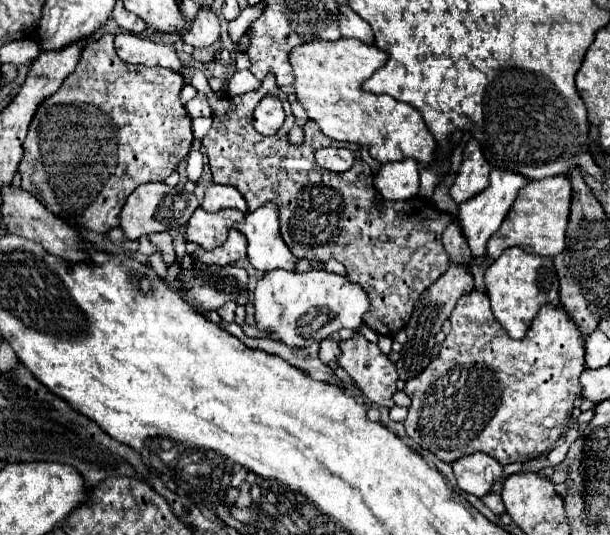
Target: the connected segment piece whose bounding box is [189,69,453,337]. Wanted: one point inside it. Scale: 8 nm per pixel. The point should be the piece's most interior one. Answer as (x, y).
(393, 249)

